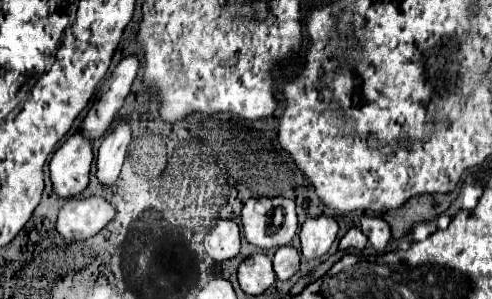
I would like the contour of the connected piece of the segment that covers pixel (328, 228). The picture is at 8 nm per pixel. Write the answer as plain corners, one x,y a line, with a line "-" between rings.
333,217
307,219
299,231
303,257
305,259
323,257
331,249
333,241
337,239
337,233
339,233
339,227

